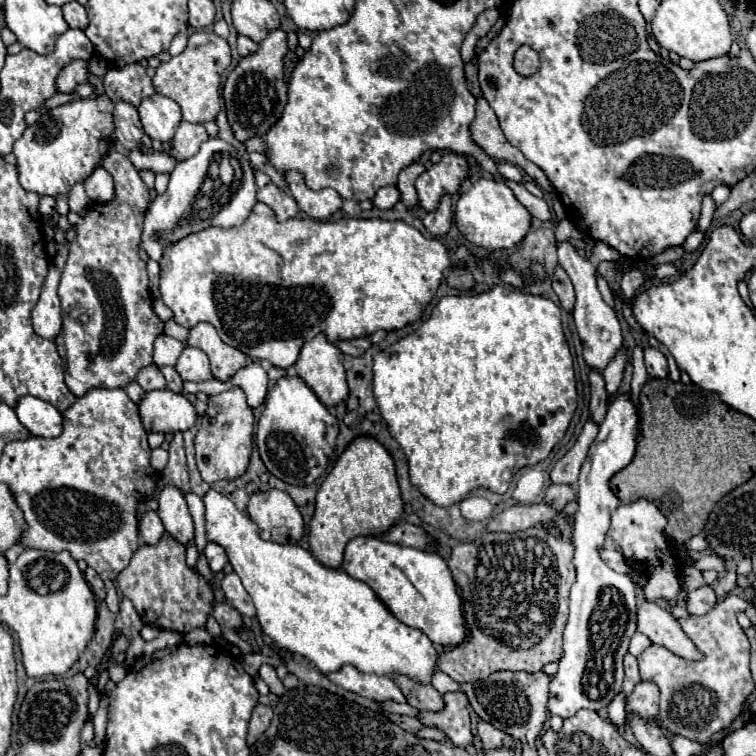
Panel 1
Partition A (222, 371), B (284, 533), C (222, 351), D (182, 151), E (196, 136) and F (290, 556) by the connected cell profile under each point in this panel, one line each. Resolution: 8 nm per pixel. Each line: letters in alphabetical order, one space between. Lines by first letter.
A C
B
D E
F

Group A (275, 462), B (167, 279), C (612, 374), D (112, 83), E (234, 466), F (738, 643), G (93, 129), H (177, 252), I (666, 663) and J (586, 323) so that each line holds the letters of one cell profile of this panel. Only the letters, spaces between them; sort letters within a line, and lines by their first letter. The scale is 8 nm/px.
A
B H
C
D
E
F I
G
J

